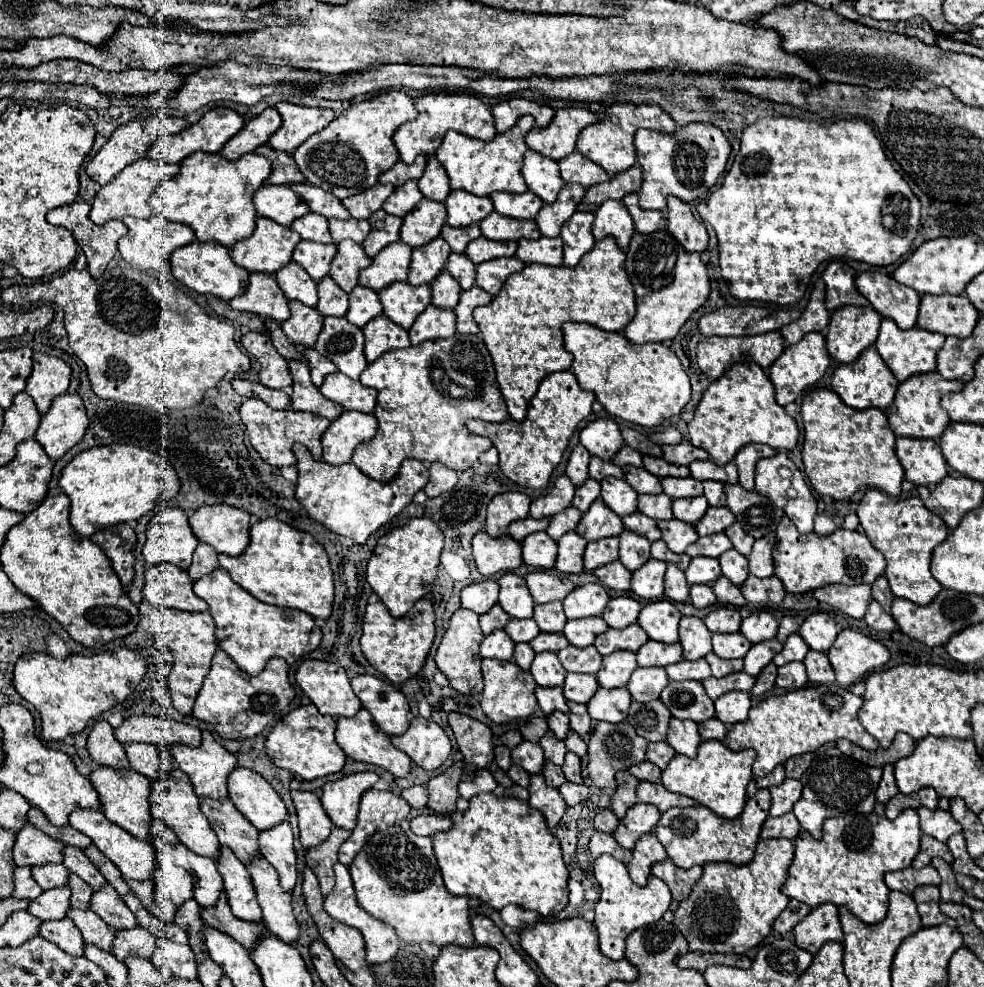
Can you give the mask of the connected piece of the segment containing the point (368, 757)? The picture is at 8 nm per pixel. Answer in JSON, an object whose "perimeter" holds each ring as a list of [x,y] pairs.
{"perimeter":[[[360,709],[354,717],[338,717],[336,721],[336,743],[342,747],[342,751],[352,757],[354,761],[362,761],[362,763],[372,763],[378,765],[386,771],[390,771],[394,777],[406,777],[410,773],[410,757],[406,757],[406,753],[394,749],[390,737],[374,723],[372,715],[366,709]]]}

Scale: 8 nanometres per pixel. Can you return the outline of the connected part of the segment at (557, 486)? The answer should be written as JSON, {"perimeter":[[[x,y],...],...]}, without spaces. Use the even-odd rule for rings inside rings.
{"perimeter":[[[560,475],[548,495],[538,497],[536,501],[532,501],[532,505],[530,505],[530,517],[544,519],[544,517],[552,517],[552,515],[564,511],[572,503],[574,489],[576,487],[572,485],[572,481],[566,475]]]}

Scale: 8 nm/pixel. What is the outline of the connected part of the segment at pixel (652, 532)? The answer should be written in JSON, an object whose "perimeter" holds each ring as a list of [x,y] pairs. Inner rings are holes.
{"perimeter":[[[640,511],[622,517],[622,523],[624,523],[624,527],[626,527],[628,531],[634,531],[634,533],[638,533],[638,535],[644,535],[644,537],[648,537],[650,541],[658,541],[658,539],[662,537],[662,535],[658,533],[656,521],[650,519],[650,517],[646,517],[646,515],[642,515]]]}

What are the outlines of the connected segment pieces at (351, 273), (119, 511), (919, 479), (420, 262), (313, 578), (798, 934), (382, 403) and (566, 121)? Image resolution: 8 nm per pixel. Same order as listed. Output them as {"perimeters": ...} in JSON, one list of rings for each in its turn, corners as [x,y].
{"perimeters":[[[[344,239],[338,243],[338,253],[330,267],[330,277],[336,281],[338,287],[342,287],[346,293],[350,293],[358,285],[358,275],[364,267],[368,267],[372,259],[366,255],[364,247],[356,241]]],[[[134,445],[86,449],[64,467],[58,483],[70,499],[70,523],[84,537],[90,537],[100,527],[136,521],[158,503],[174,499],[180,491],[180,479],[174,467],[162,455]]],[[[896,439],[896,455],[906,471],[906,479],[914,485],[934,487],[946,473],[946,459],[934,439]]],[[[436,237],[434,241],[416,247],[412,251],[408,283],[410,285],[430,283],[440,271],[444,271],[448,255],[450,255],[450,245],[442,237]]],[[[278,519],[252,525],[248,549],[238,557],[220,555],[220,567],[262,603],[300,609],[320,619],[328,619],[332,613],[334,579],[324,547],[310,533],[302,533]]],[[[822,903],[814,907],[800,923],[794,927],[796,945],[816,955],[820,947],[828,941],[844,941],[844,933],[838,919],[838,907],[834,903]]],[[[460,335],[436,341],[424,341],[422,345],[412,345],[406,349],[394,349],[378,357],[378,361],[370,363],[360,377],[362,385],[374,387],[378,391],[374,417],[378,419],[378,431],[368,443],[360,443],[354,451],[352,463],[366,475],[376,481],[390,481],[400,469],[404,459],[418,461],[438,461],[454,471],[470,469],[478,457],[492,447],[492,441],[486,437],[472,435],[466,429],[468,419],[482,419],[500,423],[508,417],[508,409],[504,397],[496,387],[496,375],[492,357],[480,335]]],[[[562,107],[548,127],[534,127],[526,133],[526,145],[528,149],[558,161],[576,149],[578,133],[596,121],[598,117],[586,107]]]]}

